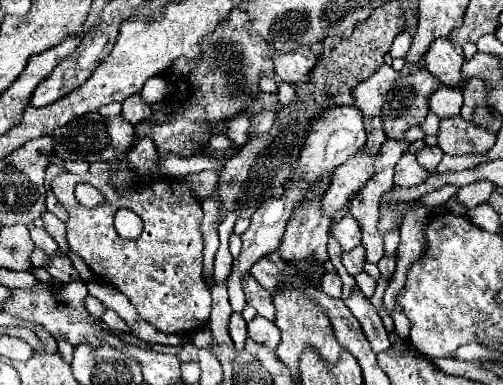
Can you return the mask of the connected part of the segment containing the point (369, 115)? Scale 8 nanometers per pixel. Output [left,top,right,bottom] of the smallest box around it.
[352,65,400,149]

